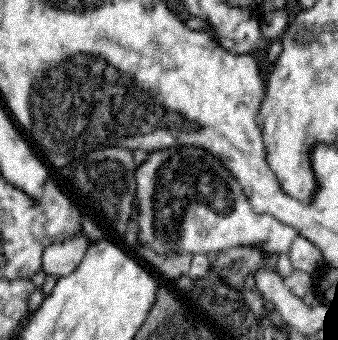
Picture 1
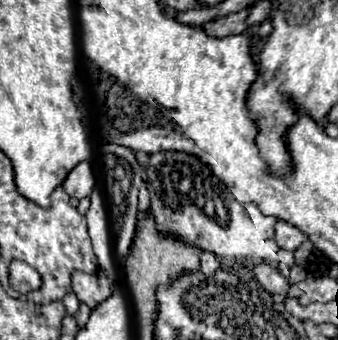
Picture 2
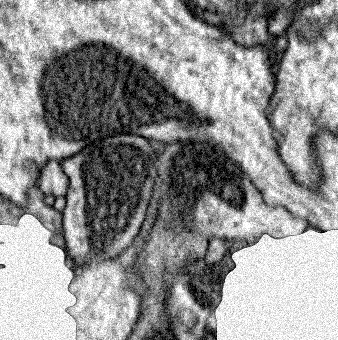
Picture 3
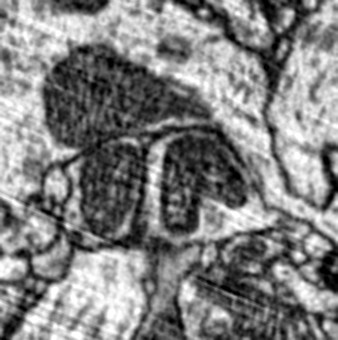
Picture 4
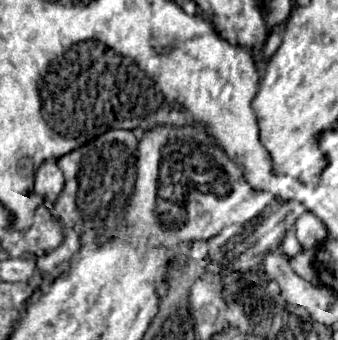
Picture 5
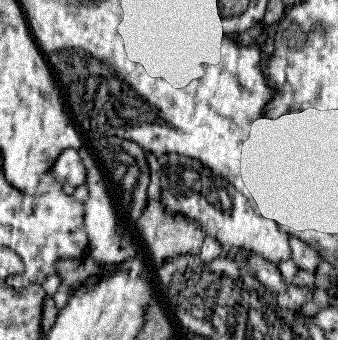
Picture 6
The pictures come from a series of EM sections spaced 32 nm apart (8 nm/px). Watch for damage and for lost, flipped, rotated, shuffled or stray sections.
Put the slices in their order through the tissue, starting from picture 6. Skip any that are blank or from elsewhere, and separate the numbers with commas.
6, 2, 3, 1, 4, 5

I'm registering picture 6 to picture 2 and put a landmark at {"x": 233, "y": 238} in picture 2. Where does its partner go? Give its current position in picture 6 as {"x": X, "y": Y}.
{"x": 235, "y": 226}

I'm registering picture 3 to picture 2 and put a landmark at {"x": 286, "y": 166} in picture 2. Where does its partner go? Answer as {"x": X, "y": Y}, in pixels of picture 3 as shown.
{"x": 310, "y": 173}

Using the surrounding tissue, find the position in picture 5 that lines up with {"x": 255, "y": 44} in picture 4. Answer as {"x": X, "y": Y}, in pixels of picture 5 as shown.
{"x": 244, "y": 39}

